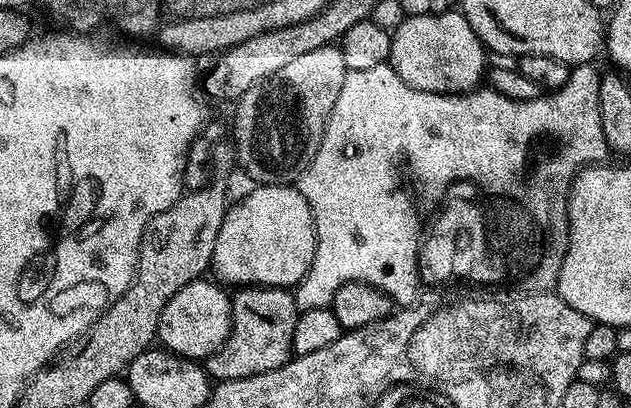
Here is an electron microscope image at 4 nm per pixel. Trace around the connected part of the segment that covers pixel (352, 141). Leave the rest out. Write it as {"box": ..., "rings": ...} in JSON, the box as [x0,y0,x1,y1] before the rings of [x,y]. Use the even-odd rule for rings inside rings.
{"box":[295,63,610,310],"rings":[[[385,63],[378,67],[370,67],[367,71],[348,70],[346,83],[342,83],[342,91],[338,94],[338,103],[334,103],[334,111],[330,111],[326,131],[322,135],[322,143],[310,159],[306,171],[302,171],[298,182],[300,194],[310,203],[310,211],[316,228],[316,250],[314,251],[314,263],[308,274],[295,286],[297,310],[327,309],[331,306],[335,293],[344,284],[352,282],[364,282],[376,289],[387,293],[397,306],[403,301],[412,301],[412,261],[416,261],[416,213],[412,213],[412,201],[408,201],[408,189],[400,189],[400,169],[404,169],[404,157],[408,157],[408,165],[412,165],[412,173],[424,181],[424,185],[444,185],[444,181],[452,181],[452,177],[477,177],[478,183],[490,187],[493,194],[499,195],[502,191],[502,183],[513,183],[520,176],[520,172],[527,166],[528,160],[524,153],[526,147],[530,147],[532,133],[536,129],[560,129],[560,137],[564,137],[564,150],[558,151],[558,160],[564,161],[564,165],[573,165],[577,162],[584,167],[584,159],[590,158],[592,162],[599,162],[599,156],[603,152],[609,152],[610,146],[602,131],[602,119],[600,118],[600,104],[598,103],[598,87],[600,86],[601,70],[596,70],[595,64],[577,65],[572,69],[570,79],[564,86],[555,91],[548,91],[538,99],[529,101],[515,101],[506,99],[506,95],[496,92],[491,87],[477,87],[471,93],[431,93],[430,91],[418,91],[406,83],[392,70],[391,64]]]}

